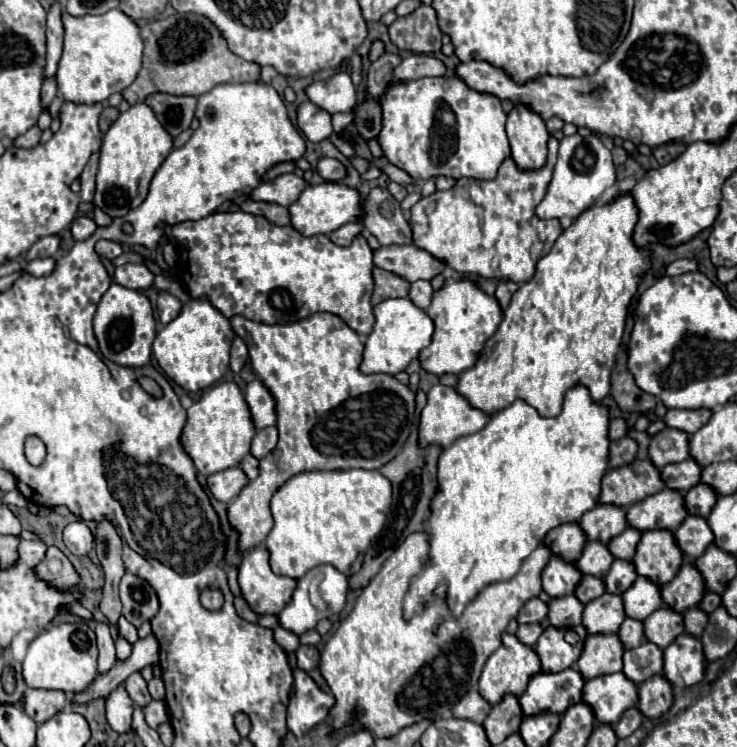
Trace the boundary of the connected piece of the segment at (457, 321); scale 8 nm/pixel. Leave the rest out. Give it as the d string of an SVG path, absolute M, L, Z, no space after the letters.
M446 278L444 286L434 292L432 304L426 310L428 316L434 320L434 336L428 348L420 352L422 368L432 374L462 374L464 370L476 364L480 358L480 350L484 342L498 330L504 314L496 300L496 296L486 294L474 280L468 278Z

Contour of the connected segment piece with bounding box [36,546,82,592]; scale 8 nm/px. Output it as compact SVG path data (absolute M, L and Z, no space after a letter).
M50 546L46 558L40 562L40 566L36 566L36 578L62 592L70 592L82 582L70 560L56 546Z

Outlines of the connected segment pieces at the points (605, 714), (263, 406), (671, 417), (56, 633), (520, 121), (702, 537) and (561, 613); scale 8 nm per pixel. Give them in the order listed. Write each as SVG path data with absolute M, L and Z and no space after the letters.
M624 672L586 680L584 698L604 724L616 724L624 710L638 704L638 686Z
M252 380L246 386L246 402L250 406L256 428L266 428L276 424L276 402L270 390L260 380Z
M698 408L698 410L668 410L668 414L664 416L664 422L670 428L678 428L684 430L686 434L694 434L696 430L700 430L700 426L704 426L704 422L708 422L708 418L712 416L712 412L708 408Z
M60 622L50 624L42 634L38 634L28 648L24 658L24 680L30 688L80 692L98 676L98 648L96 634L86 622Z
M516 106L508 114L506 132L512 148L512 158L522 170L536 170L546 164L546 142L550 138L540 114L530 106Z
M688 516L674 532L674 536L682 552L692 560L700 558L700 554L704 554L704 550L712 544L712 530L700 516Z
M562 596L550 600L548 618L556 628L574 628L582 622L584 604L576 596Z

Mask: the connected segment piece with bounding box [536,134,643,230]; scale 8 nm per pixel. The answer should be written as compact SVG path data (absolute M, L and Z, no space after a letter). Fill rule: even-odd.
M580 134L564 136L560 140L558 162L554 166L552 182L548 186L548 192L546 192L544 200L536 206L536 214L540 218L560 220L561 226L565 230L574 222L574 218L578 214L582 214L586 208L608 203L617 191L631 189L642 175L643 173L639 172L626 179L616 181L614 184L616 168L612 164L612 154L602 144L602 140L598 136L586 136L586 138L582 138ZM600 194L602 195L600 196Z

